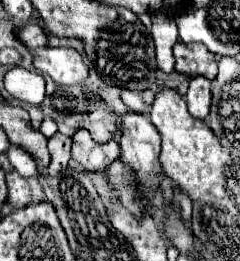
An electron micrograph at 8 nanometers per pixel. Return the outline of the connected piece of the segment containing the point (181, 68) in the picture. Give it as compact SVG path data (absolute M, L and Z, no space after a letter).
M177 42L173 48L173 54L177 60L177 64L175 64L177 72L189 74L189 76L201 74L209 80L213 80L217 76L217 60L209 50L205 50L205 46L197 44L197 42L191 42L191 44Z

